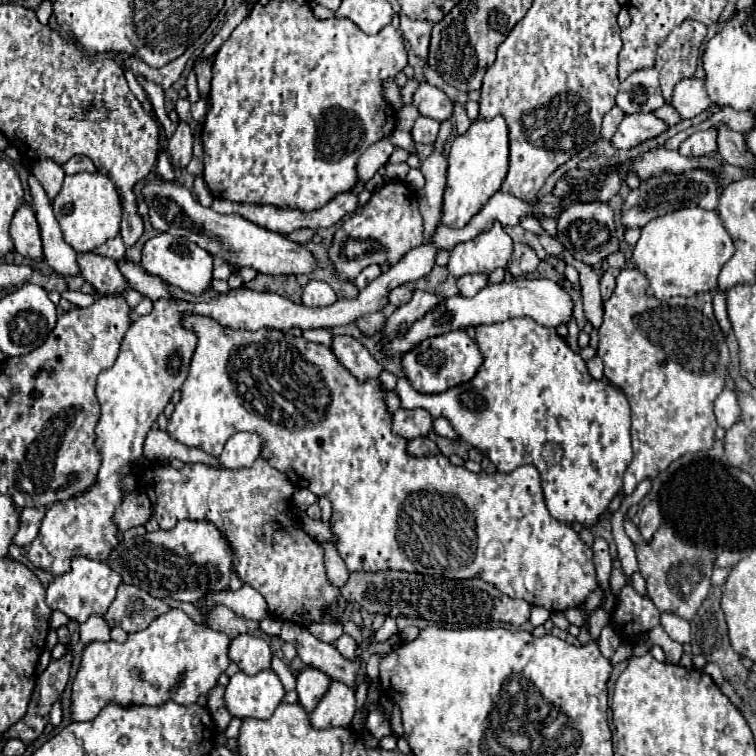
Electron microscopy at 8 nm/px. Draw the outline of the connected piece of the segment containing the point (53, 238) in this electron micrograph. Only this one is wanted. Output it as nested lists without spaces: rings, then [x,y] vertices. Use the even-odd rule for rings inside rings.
[[[29,175],[27,181],[29,181],[31,197],[33,197],[33,211],[39,223],[41,241],[43,241],[43,257],[47,265],[61,275],[79,275],[77,253],[71,251],[71,247],[63,241],[63,233],[53,215],[49,197],[45,195],[41,183],[33,175]]]

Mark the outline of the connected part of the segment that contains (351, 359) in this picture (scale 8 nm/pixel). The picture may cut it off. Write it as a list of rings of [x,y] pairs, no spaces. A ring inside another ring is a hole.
[[[333,335],[331,343],[333,355],[339,359],[343,367],[347,367],[359,381],[375,379],[381,373],[381,365],[375,361],[375,357],[365,349],[361,341],[349,335]]]

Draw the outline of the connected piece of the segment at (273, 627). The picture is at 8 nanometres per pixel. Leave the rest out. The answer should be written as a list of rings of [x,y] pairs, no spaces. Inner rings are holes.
[[[267,617],[265,621],[261,621],[261,631],[265,635],[277,635],[281,631],[281,621],[275,617]]]

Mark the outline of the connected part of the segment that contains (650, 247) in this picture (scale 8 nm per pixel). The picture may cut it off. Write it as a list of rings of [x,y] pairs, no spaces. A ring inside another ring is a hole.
[[[685,207],[679,211],[671,211],[667,215],[655,217],[651,223],[647,223],[641,229],[641,237],[633,249],[631,261],[633,261],[635,269],[641,271],[643,275],[647,275],[647,279],[649,279],[647,295],[657,297],[657,299],[669,299],[675,295],[693,297],[703,291],[715,291],[717,275],[719,275],[721,267],[733,257],[733,253],[735,253],[733,241],[715,211],[707,211],[701,207]]]

